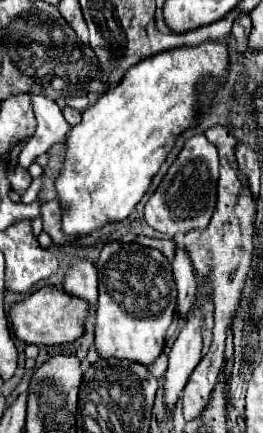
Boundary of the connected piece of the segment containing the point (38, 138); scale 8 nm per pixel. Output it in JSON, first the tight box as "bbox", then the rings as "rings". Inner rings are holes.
{"bbox":[18,95,70,169],"rings":[[[30,95],[30,101],[32,101],[32,109],[38,125],[32,139],[24,143],[18,155],[18,165],[26,169],[40,153],[46,153],[54,143],[64,143],[66,133],[70,131],[70,125],[62,117],[56,101],[50,101],[44,95]]]}

